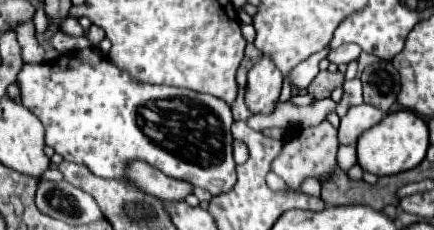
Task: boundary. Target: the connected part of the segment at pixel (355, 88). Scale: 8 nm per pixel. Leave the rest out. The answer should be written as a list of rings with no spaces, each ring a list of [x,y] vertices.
[[[355,77],[355,79],[351,79],[351,81],[345,81],[343,83],[343,99],[341,99],[341,103],[345,105],[345,113],[347,113],[347,109],[351,107],[351,105],[359,105],[359,103],[363,103],[363,90],[362,83],[359,81],[359,77]]]

